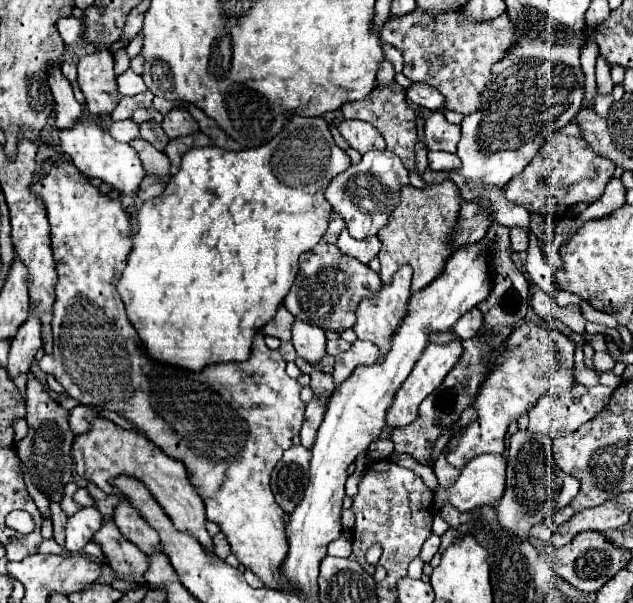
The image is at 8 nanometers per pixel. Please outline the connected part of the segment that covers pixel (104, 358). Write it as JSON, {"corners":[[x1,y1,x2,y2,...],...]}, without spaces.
{"corners":[[39,151,39,157,53,157,57,161,51,171,35,183,35,195,39,195,47,207,51,249,59,273,53,305,53,353,39,361,39,369,51,373,79,403,115,411,131,421,139,433,147,435,167,455,183,461,193,485,205,501,207,519,221,527,231,545,231,553,247,569,255,571,255,575,261,575,265,585,281,587,277,569,287,555,285,513,275,503,269,479,273,467,283,451,293,445,293,437,299,435,305,421,305,403,299,397,301,385,285,373,285,359,279,351,265,345,265,335,261,331,255,333,251,357,243,363,227,361,207,365,203,371,195,373,151,359,137,329,127,319,125,305,115,289,131,251,129,215,123,211,119,199,101,195,99,189,83,179,75,165,63,161,57,151]]}

